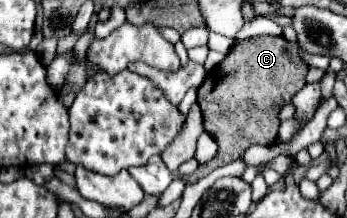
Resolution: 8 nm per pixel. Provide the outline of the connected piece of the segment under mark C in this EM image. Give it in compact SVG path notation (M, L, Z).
M257 36L245 42L235 42L225 62L213 68L197 90L197 104L203 112L204 129L217 140L219 152L193 176L187 176L185 182L191 184L197 176L205 176L215 168L237 160L251 144L273 144L279 126L279 108L305 86L307 70L309 68L301 60L297 44L285 38Z

